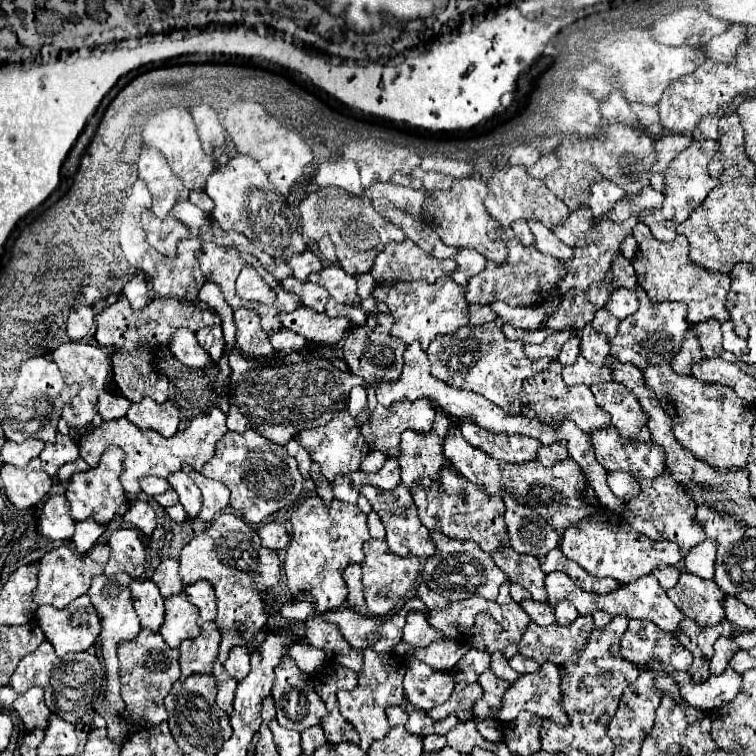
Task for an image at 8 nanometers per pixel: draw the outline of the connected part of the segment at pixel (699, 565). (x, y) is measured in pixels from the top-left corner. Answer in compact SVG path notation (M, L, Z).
M706 539L700 545L694 545L694 549L688 551L684 557L686 571L700 575L702 579L714 579L714 561L716 561L716 541Z

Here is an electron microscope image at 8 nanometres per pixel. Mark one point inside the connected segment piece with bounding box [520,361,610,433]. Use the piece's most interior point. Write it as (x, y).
(546, 397)

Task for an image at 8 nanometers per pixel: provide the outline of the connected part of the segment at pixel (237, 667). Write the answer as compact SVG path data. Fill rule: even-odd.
M234 647L230 651L228 661L224 663L224 669L234 677L236 681L242 681L250 673L250 649L248 647Z

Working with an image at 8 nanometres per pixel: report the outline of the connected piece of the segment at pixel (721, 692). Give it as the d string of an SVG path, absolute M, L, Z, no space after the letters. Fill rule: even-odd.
M666 667L666 671L674 675L684 701L702 711L710 711L732 701L740 689L740 675L730 667L722 675L710 675L706 681L694 681L690 673L676 671L672 667Z

